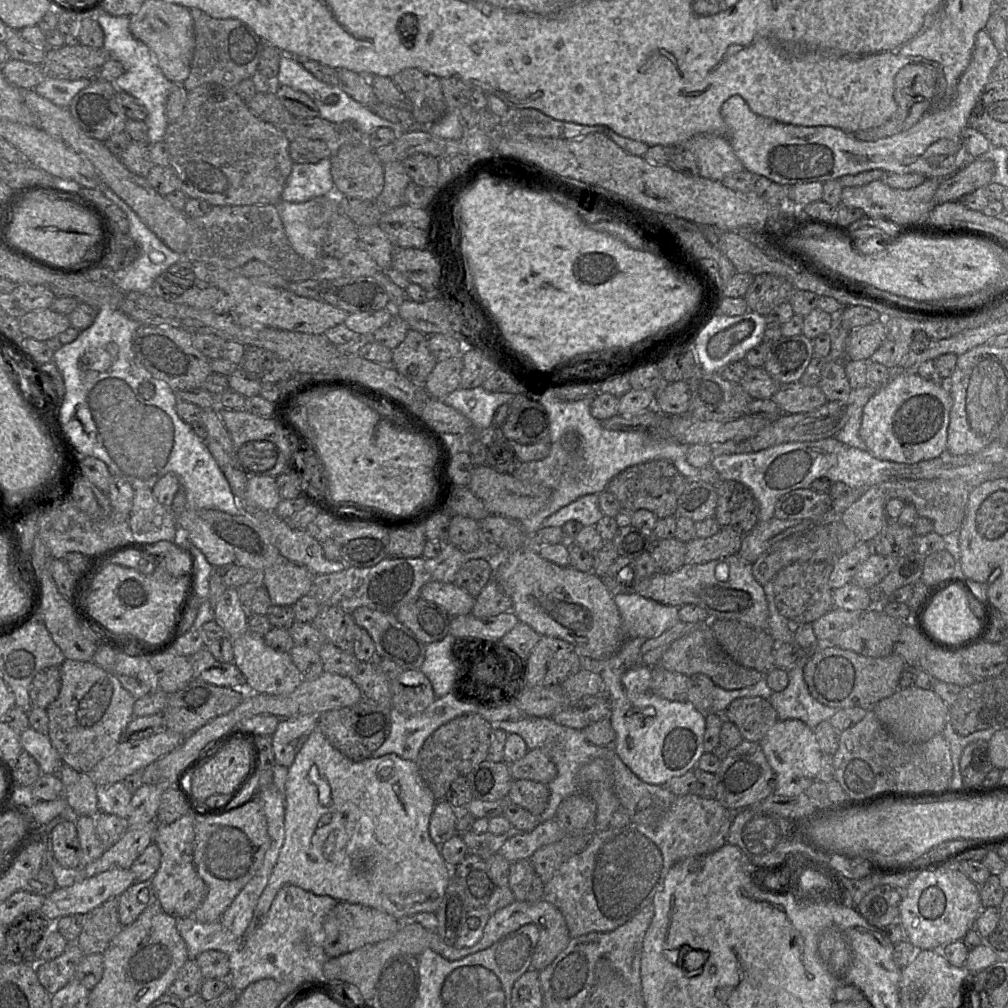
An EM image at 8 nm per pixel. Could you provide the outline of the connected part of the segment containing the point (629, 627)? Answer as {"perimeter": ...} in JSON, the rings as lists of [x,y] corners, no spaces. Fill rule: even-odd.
{"perimeter":[[[615,593],[623,622],[623,639],[658,637],[679,620],[678,607],[661,604],[636,593]]]}

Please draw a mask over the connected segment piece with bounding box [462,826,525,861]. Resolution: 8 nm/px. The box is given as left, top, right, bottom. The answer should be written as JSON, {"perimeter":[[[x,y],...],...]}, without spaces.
{"perimeter":[[[512,826],[511,829],[500,835],[488,831],[485,833],[470,831],[463,834],[462,839],[466,844],[468,854],[479,856],[487,861],[491,856],[499,852],[508,839],[523,833],[525,832]]]}

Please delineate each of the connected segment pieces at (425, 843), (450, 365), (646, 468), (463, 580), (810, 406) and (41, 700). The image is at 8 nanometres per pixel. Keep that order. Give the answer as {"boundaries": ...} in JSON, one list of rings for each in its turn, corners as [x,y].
{"boundaries":[[[[315,728],[296,754],[292,765],[288,768],[284,792],[285,840],[268,884],[257,902],[252,919],[242,937],[249,936],[262,925],[270,910],[272,901],[285,885],[294,885],[315,895],[329,896],[338,902],[371,907],[385,912],[399,921],[409,921],[414,915],[421,912],[435,913],[453,876],[452,868],[445,862],[440,853],[440,846],[433,842],[429,833],[430,818],[436,803],[437,800],[422,778],[415,761],[402,759],[395,754],[387,754],[380,758],[370,757],[360,762],[353,762],[335,749],[323,733]]],[[[461,356],[437,361],[423,386],[431,397],[443,399],[460,387],[462,368]]],[[[654,459],[624,469],[612,478],[607,490],[616,497],[621,507],[632,511],[646,509],[660,519],[675,515],[678,498],[685,490],[687,481],[672,462]]],[[[471,559],[462,565],[456,574],[454,583],[475,598],[492,577],[493,566],[488,561],[485,559]]],[[[799,381],[780,384],[770,399],[777,404],[781,413],[787,414],[809,412],[828,401],[818,386],[805,386]]],[[[50,666],[42,669],[35,675],[29,686],[29,697],[32,707],[46,708],[56,699],[59,691],[59,666]]]]}

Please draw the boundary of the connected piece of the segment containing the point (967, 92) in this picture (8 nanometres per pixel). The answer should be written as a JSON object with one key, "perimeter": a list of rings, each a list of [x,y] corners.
{"perimeter":[[[980,30],[976,34],[970,64],[961,75],[950,103],[931,110],[908,130],[889,137],[862,141],[839,128],[779,122],[757,115],[737,95],[721,107],[724,137],[745,170],[780,185],[826,182],[875,169],[901,174],[919,173],[926,178],[946,178],[970,160],[962,132],[968,126],[970,114],[1002,55],[987,32]]]}

